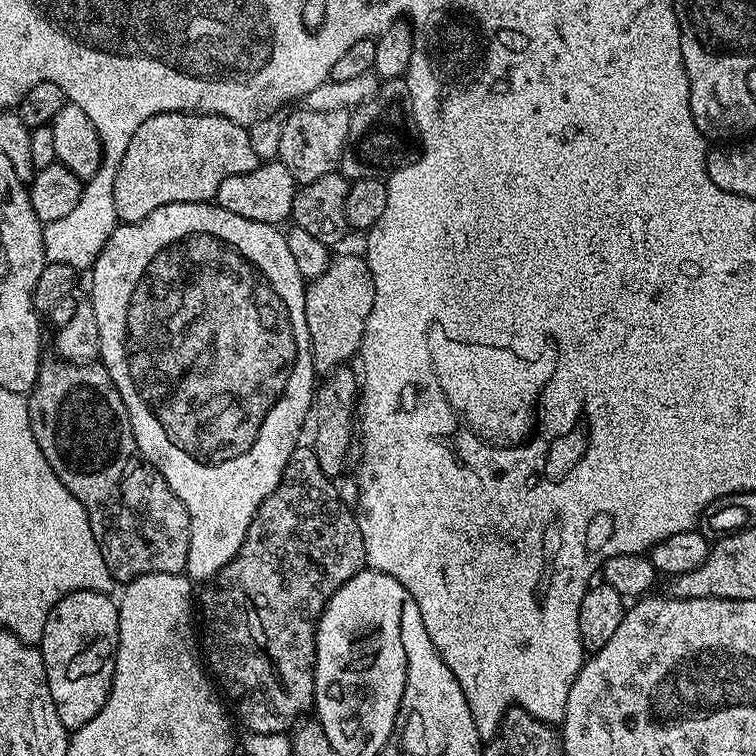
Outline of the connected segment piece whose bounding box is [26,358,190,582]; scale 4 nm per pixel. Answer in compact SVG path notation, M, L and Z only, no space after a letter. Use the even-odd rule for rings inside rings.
M45 359L41 363L36 384L26 396L30 426L42 454L46 454L46 462L50 462L50 470L54 470L54 474L58 474L58 478L62 482L62 486L66 486L66 490L70 490L70 494L74 494L74 498L78 498L78 502L82 502L82 506L86 510L86 518L90 518L90 530L98 542L98 550L102 550L102 558L106 558L106 566L110 570L113 581L127 582L146 574L183 573L187 569L188 555L190 554L190 514L186 510L186 506L182 506L178 494L174 494L174 490L170 490L166 478L162 478L160 471L145 458L142 450L138 450L138 442L134 442L134 430L130 426L130 414L126 410L126 402L122 402L122 394L118 394L118 386L114 386L103 363L70 364L67 360L51 359Z

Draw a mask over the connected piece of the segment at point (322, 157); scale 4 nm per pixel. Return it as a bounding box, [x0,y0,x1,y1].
[278,107,348,185]

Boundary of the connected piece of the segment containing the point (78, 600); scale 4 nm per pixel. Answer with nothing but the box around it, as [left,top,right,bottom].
[38,590,119,730]

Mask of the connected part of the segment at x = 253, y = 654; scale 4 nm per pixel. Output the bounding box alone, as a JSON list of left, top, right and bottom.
[198,446,366,734]

